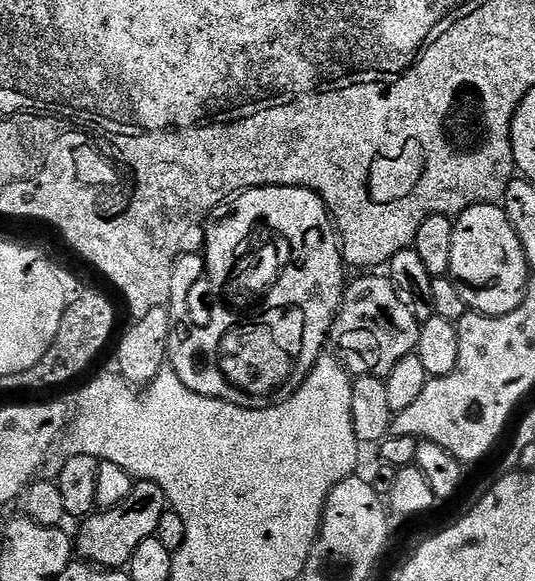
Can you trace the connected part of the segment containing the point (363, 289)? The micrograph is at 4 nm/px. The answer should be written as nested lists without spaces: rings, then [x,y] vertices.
[[[363,274],[360,280],[346,285],[343,305],[335,313],[329,340],[332,345],[335,343],[334,351],[352,373],[386,378],[401,358],[414,353],[421,320],[395,283],[386,275],[379,275],[383,274]]]

